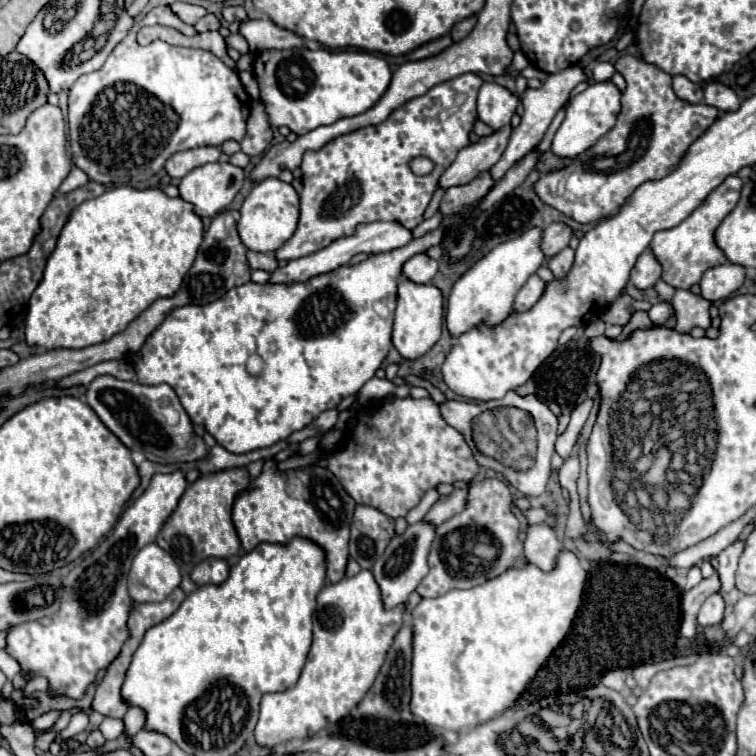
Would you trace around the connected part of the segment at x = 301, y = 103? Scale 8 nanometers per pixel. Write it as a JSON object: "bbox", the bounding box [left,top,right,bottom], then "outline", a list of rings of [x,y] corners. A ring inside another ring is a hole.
{"bbox":[254,47,392,137],"outline":[[[304,47],[260,53],[254,63],[254,73],[270,125],[286,125],[298,137],[316,127],[332,125],[338,119],[372,109],[386,93],[392,77],[388,63],[378,55],[358,51],[334,53],[326,49],[310,51]]]}

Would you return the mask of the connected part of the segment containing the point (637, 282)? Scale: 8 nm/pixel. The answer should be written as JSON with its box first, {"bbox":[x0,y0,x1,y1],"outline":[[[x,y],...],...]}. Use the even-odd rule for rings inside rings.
{"bbox":[630,249,662,289],"outline":[[[646,249],[640,259],[636,261],[636,267],[632,269],[632,275],[630,275],[630,283],[636,287],[636,289],[650,289],[654,287],[654,283],[662,277],[662,267],[660,263],[656,263],[654,255],[650,249]]]}

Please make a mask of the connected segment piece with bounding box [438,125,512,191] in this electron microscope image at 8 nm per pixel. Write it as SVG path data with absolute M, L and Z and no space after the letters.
M508 125L500 131L494 131L490 137L482 137L478 143L464 147L458 153L456 161L442 173L438 187L446 191L450 187L468 185L482 171L490 171L500 161L510 135L512 135L512 129Z

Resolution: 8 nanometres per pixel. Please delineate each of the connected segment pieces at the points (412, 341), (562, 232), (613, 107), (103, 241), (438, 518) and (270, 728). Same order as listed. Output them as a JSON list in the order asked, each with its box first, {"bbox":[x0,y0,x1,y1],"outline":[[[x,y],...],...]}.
[{"bbox":[392,277,444,361],"outline":[[[402,277],[398,285],[398,305],[394,313],[394,331],[392,331],[392,343],[398,349],[398,353],[410,361],[426,355],[432,349],[432,345],[440,339],[442,317],[444,317],[444,301],[440,289],[436,289],[434,285],[408,283],[408,279]]]},{"bbox":[540,223,572,259],"outline":[[[552,223],[542,231],[540,249],[546,259],[552,259],[556,253],[560,253],[564,247],[568,247],[568,241],[572,237],[572,229],[564,223]]]},{"bbox":[552,81,620,159],"outline":[[[612,81],[604,83],[590,83],[584,93],[578,93],[570,99],[570,105],[566,107],[566,117],[560,125],[560,129],[554,135],[552,141],[552,153],[558,157],[574,159],[576,155],[588,151],[598,143],[600,137],[604,137],[616,123],[616,117],[620,113],[620,91]]]},{"bbox":[26,187,204,349],"outline":[[[112,187],[104,195],[76,207],[64,225],[54,253],[50,255],[44,279],[32,293],[26,317],[26,343],[44,349],[84,349],[118,335],[146,311],[156,299],[174,297],[202,243],[204,227],[192,205],[180,197],[166,197],[162,189]]]},{"bbox":[424,487,466,527],"outline":[[[466,487],[464,489],[454,489],[450,495],[446,495],[446,497],[440,497],[434,505],[432,505],[432,509],[426,513],[426,517],[424,517],[424,521],[426,523],[430,523],[430,525],[434,525],[434,527],[438,527],[438,525],[442,525],[444,521],[448,521],[450,517],[454,517],[456,513],[460,513],[462,509],[464,509],[464,499],[466,499]]]},{"bbox":[256,569,404,747],"outline":[[[362,569],[354,577],[326,585],[316,599],[314,641],[298,683],[282,693],[264,695],[256,723],[256,743],[276,747],[290,739],[314,737],[328,725],[344,719],[372,687],[394,635],[402,627],[404,605],[388,611],[380,603],[380,589],[372,573]]]}]

